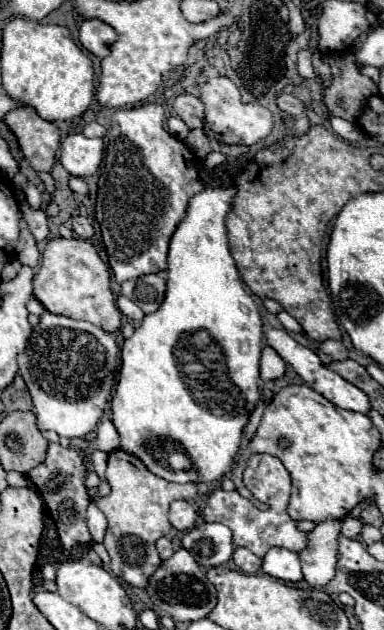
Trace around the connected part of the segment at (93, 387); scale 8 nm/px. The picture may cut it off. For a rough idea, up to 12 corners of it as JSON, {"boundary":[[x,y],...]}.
{"boundary":[[45,312],[17,358],[37,426],[95,430],[115,338]]}

